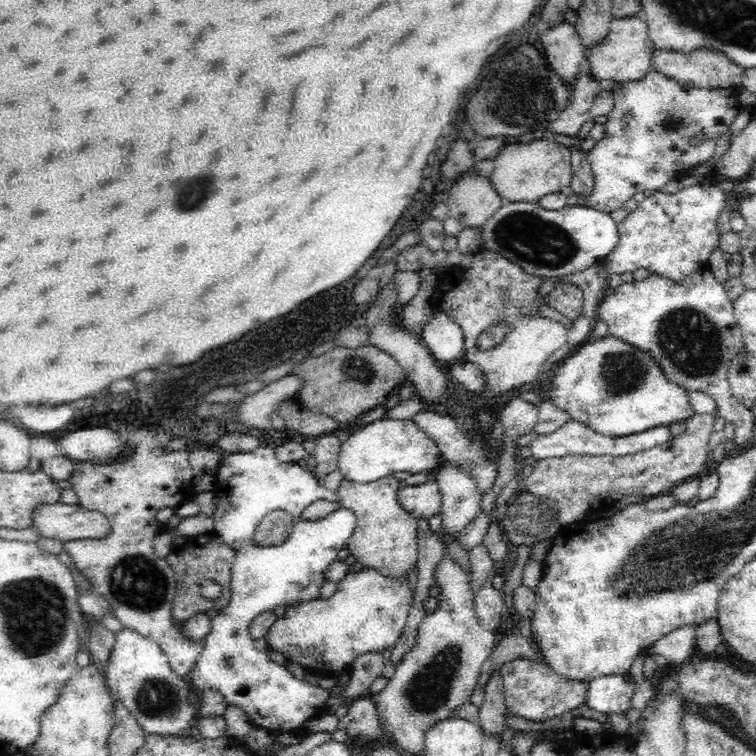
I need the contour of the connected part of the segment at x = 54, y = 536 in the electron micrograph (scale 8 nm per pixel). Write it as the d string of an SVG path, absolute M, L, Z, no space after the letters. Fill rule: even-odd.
M44 504L32 512L32 528L42 538L58 542L76 540L102 540L110 536L112 522L96 510L70 504Z

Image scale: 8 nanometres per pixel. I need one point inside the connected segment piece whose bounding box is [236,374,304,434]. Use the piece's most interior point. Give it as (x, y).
(257, 410)

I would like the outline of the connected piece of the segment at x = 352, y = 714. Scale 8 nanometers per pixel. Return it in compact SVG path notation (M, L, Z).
M362 696L346 706L348 706L348 714L340 718L340 724L338 724L340 730L346 730L346 734L352 738L356 736L366 736L370 740L384 738L376 704L370 696Z

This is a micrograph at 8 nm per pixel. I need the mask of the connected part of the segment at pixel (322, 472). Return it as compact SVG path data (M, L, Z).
M320 434L312 440L316 442L316 450L312 454L316 458L316 468L312 470L312 474L316 480L322 480L324 476L338 470L338 456L340 456L344 436L342 434Z

